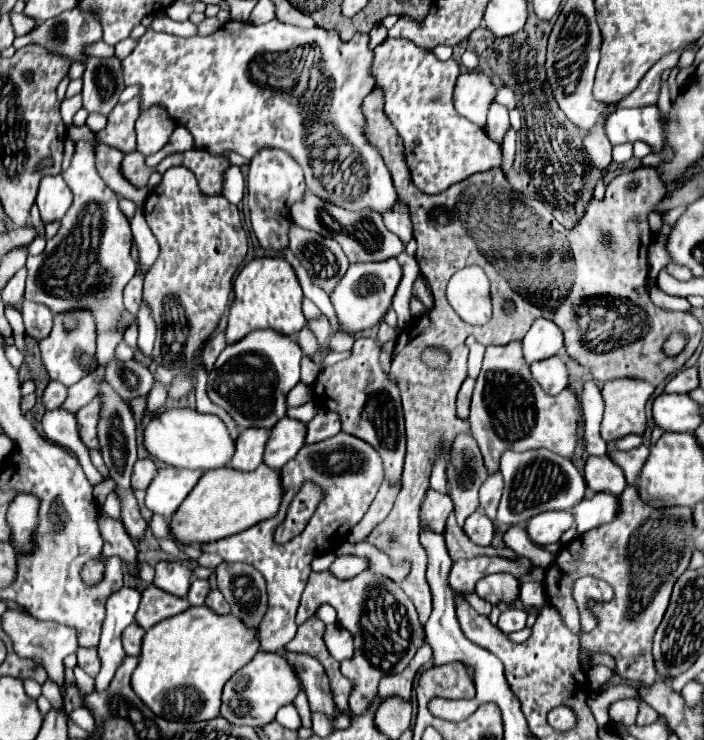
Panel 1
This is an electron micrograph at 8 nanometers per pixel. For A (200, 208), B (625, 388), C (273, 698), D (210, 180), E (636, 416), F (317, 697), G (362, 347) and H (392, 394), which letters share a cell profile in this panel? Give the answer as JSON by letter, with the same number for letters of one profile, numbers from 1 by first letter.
{"A":1,"B":2,"C":3,"D":4,"E":2,"F":5,"G":6,"H":6}

